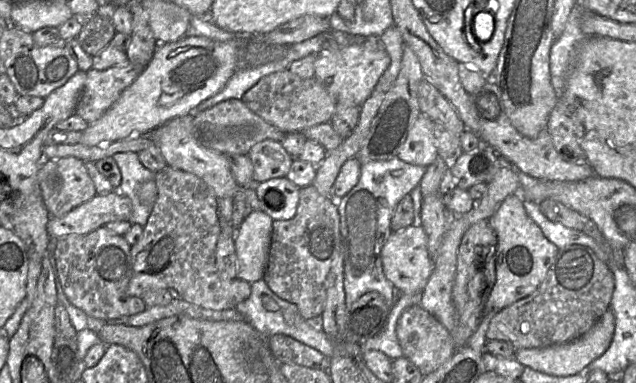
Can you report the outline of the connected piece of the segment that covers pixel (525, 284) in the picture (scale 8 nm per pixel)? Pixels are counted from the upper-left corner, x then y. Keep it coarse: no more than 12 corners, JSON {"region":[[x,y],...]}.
{"region":[[520,194],[488,222],[496,282],[465,345],[484,351],[492,318],[531,295],[560,250]]}

